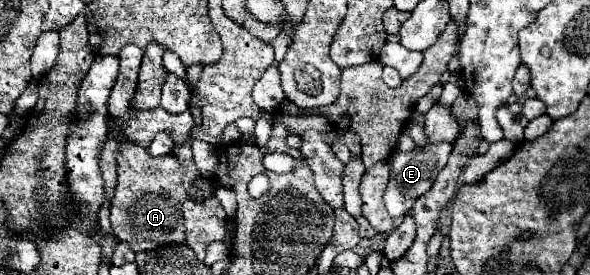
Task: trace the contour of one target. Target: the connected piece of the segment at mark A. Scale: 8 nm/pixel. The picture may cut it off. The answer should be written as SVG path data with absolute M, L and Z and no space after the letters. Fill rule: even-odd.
M124 141L118 159L118 185L110 207L110 223L118 241L126 241L134 253L158 249L160 245L180 245L186 241L182 227L182 204L190 199L182 179L184 167L170 155L152 159L148 149Z

